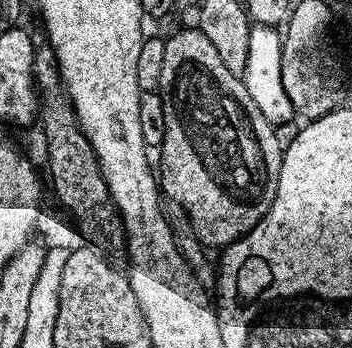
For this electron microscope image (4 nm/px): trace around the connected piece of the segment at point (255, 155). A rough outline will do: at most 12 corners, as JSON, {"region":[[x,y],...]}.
{"region":[[207,34],[165,40],[159,187],[209,248],[271,210],[283,140]]}

